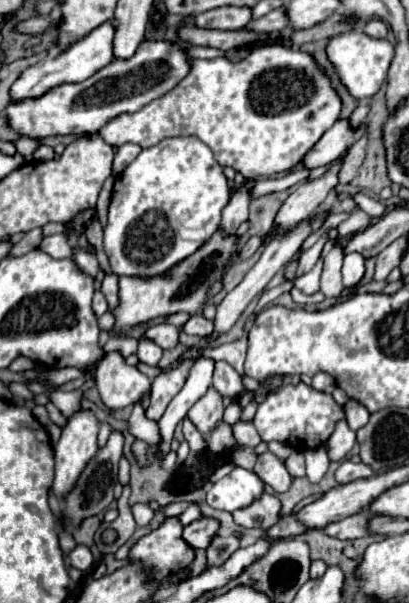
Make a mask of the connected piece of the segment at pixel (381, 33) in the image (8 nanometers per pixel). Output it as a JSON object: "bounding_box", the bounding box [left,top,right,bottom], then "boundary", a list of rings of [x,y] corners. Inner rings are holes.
{"bounding_box":[363,18,389,38],"boundary":[[[375,18],[375,20],[369,20],[369,22],[363,26],[363,32],[369,34],[369,36],[373,36],[373,38],[385,38],[387,32],[389,32],[389,26],[387,26],[387,22]]]}

